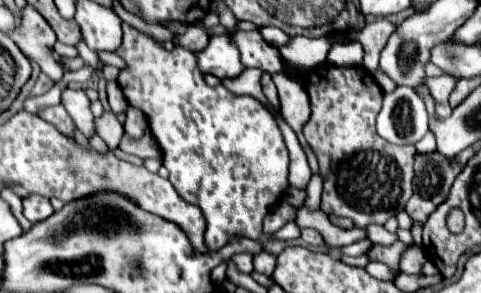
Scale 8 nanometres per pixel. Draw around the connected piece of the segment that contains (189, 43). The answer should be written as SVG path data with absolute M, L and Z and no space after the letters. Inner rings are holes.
M191 25L191 27L187 29L187 33L173 37L173 43L175 43L175 45L185 47L185 49L191 49L191 51L195 51L195 53L203 51L203 49L207 47L209 40L210 36L206 31L200 27L195 27L195 25Z

